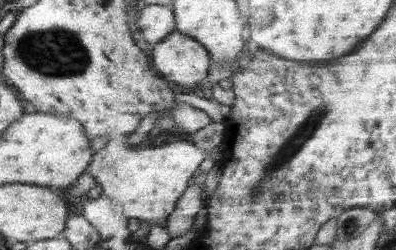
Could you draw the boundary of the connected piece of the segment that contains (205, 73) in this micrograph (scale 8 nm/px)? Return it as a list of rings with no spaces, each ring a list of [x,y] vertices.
[[[179,31],[172,33],[167,41],[157,47],[150,47],[149,52],[156,69],[164,74],[168,81],[174,81],[187,88],[193,87],[195,90],[198,87],[200,88],[199,84],[209,77],[209,71],[211,71],[211,64],[213,63],[210,50],[201,41],[186,33]]]

